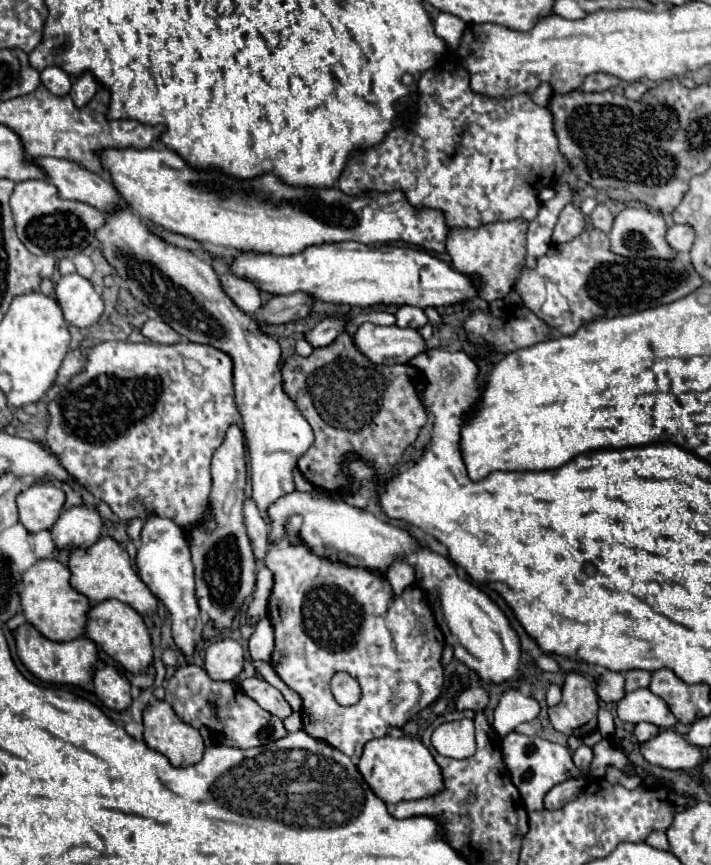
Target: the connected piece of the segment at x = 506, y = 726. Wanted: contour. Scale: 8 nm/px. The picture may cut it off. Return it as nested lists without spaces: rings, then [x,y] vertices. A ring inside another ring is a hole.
[[[516,688],[504,690],[496,710],[494,710],[494,730],[500,736],[506,736],[522,722],[532,722],[540,714],[540,704],[532,696],[524,696]]]

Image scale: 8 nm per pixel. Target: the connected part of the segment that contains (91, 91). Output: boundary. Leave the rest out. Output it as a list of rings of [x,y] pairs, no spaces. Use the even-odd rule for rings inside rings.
[[[84,72],[84,74],[80,74],[74,80],[72,90],[70,90],[70,96],[72,96],[74,104],[80,108],[80,106],[84,106],[96,94],[96,88],[98,88],[98,82],[92,76],[92,72]]]

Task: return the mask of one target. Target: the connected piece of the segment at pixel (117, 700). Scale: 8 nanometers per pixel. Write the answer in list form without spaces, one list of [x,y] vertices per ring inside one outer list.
[[[104,666],[94,674],[94,694],[110,710],[126,710],[132,702],[130,682],[114,666]]]

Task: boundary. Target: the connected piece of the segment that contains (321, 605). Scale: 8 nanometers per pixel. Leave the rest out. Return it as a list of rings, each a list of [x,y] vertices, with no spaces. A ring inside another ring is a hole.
[[[292,518],[288,538],[272,544],[266,558],[266,566],[274,572],[268,616],[274,626],[276,646],[270,664],[274,666],[276,674],[300,694],[304,730],[312,738],[324,740],[332,748],[360,758],[366,742],[384,738],[394,728],[402,728],[442,694],[444,668],[440,664],[440,656],[444,636],[434,622],[432,610],[424,602],[424,592],[418,586],[408,586],[402,596],[394,596],[388,580],[378,574],[316,558],[316,554],[312,554],[296,538],[296,530],[300,530],[300,518]],[[336,672],[348,672],[358,680],[362,698],[354,706],[338,706],[334,700],[330,680]]]

